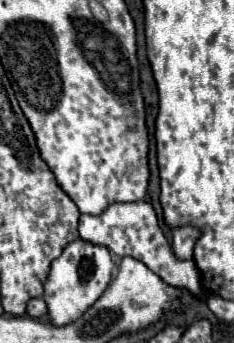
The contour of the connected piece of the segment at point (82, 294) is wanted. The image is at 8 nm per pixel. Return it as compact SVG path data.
M77 239L69 243L63 253L51 263L49 279L45 283L45 303L49 307L49 319L53 325L67 325L81 317L109 287L113 277L115 263L111 261L111 253L107 247L85 243Z

